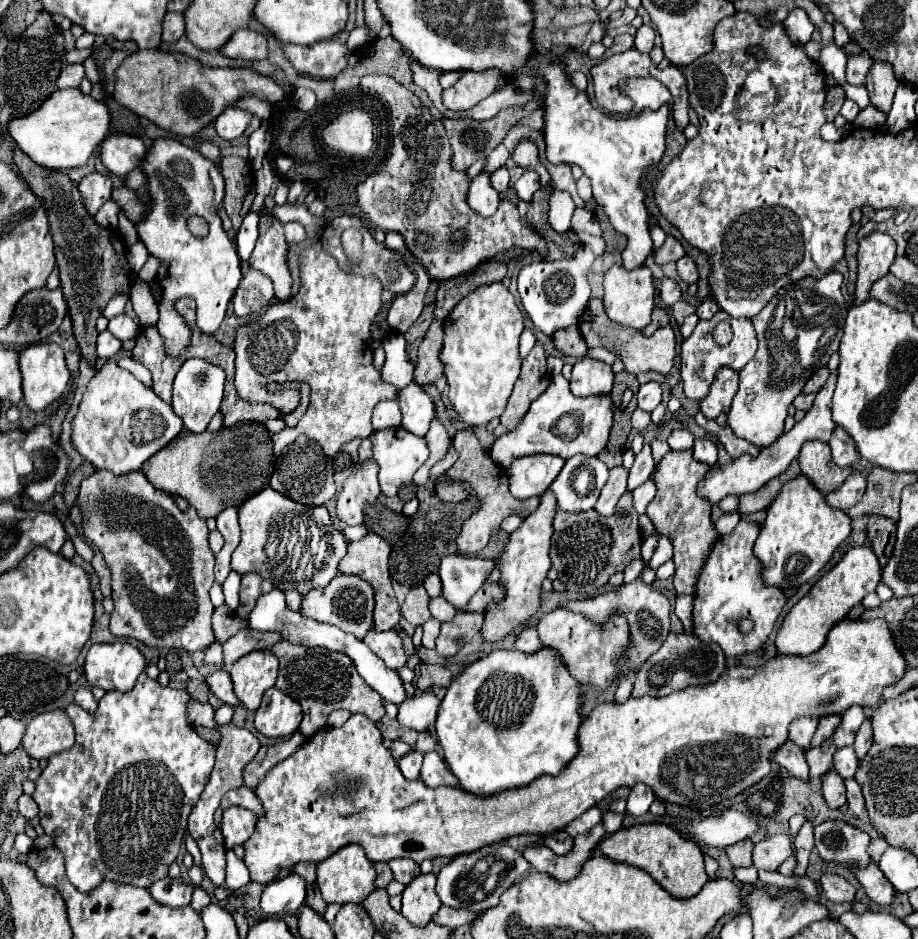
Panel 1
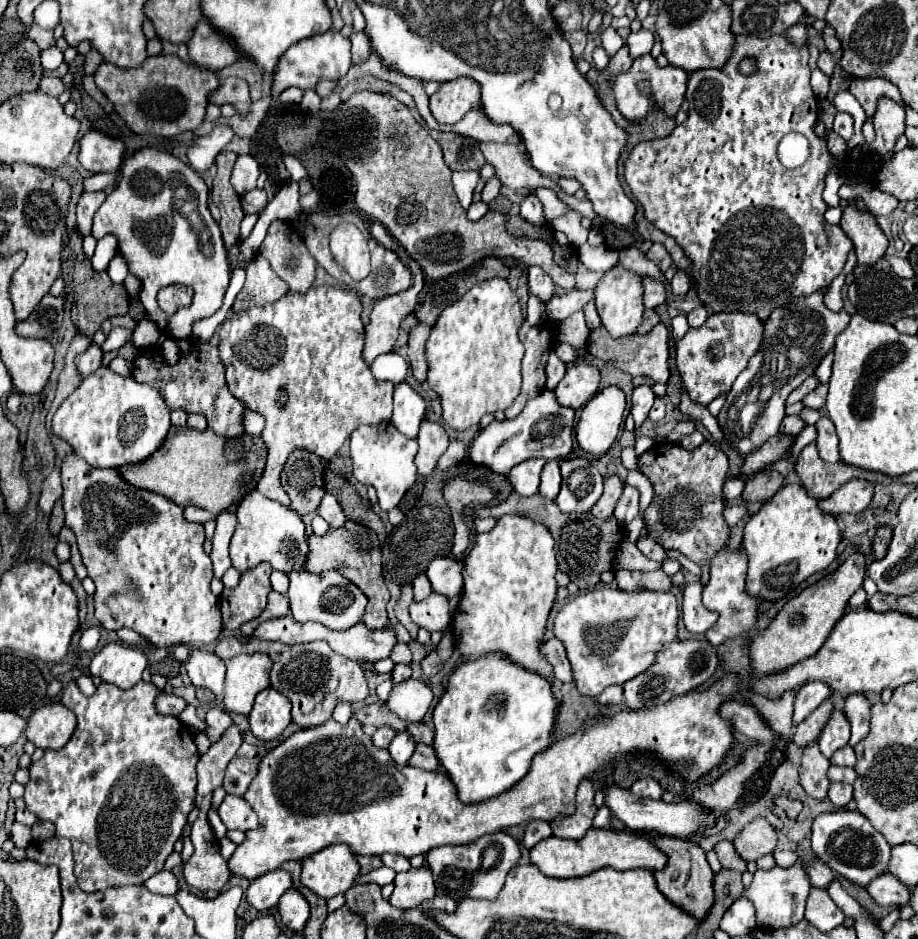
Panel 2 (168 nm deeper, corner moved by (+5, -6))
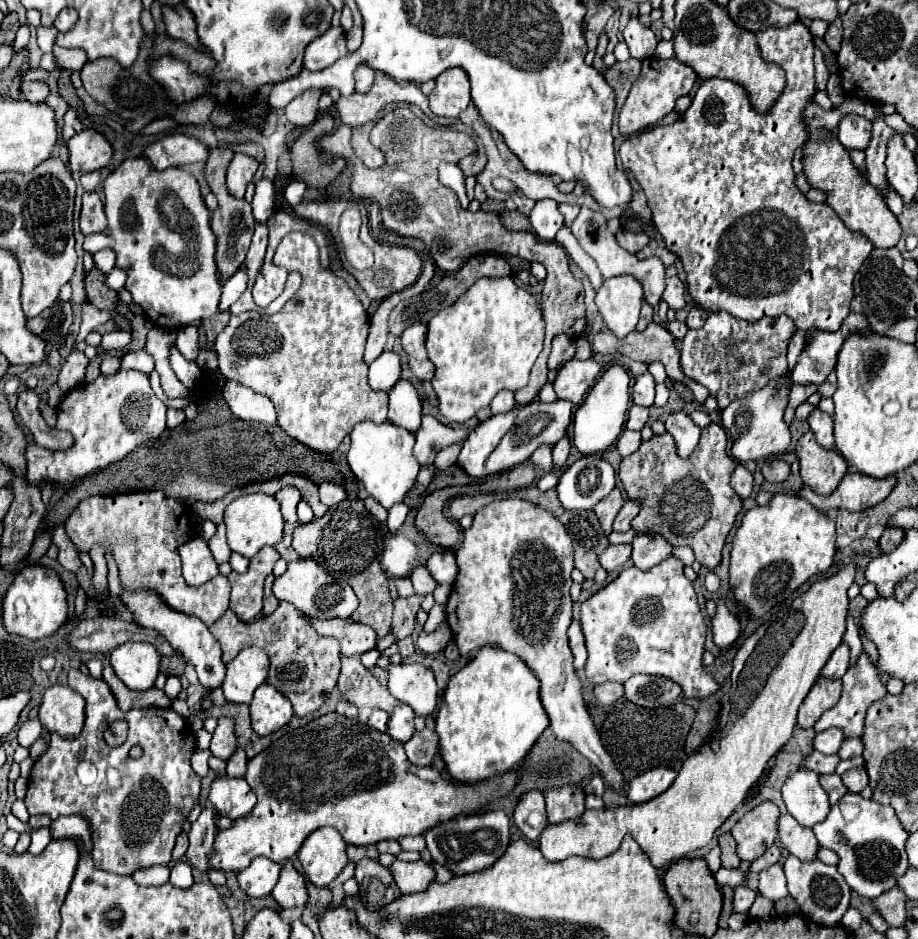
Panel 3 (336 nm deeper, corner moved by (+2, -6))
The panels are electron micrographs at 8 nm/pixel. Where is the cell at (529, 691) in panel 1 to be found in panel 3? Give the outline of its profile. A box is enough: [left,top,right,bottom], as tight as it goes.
[437,648,549,784]

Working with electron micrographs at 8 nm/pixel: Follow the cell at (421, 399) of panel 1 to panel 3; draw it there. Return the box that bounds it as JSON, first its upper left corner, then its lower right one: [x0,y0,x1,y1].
[387,380,421,432]

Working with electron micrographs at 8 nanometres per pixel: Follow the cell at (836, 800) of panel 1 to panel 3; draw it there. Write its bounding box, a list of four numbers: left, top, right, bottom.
[841,768,867,794]

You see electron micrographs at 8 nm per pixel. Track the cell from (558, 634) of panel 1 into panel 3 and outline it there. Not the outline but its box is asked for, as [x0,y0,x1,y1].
[581,556,721,698]

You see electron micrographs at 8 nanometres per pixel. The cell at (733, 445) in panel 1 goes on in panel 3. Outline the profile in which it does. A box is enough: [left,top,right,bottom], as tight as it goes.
[593,322,709,405]

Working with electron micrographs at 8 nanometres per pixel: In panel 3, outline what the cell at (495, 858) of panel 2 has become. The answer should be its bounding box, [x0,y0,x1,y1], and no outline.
[427,810,511,876]

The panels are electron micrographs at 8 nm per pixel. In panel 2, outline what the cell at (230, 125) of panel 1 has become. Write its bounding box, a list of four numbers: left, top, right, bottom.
[188,126,234,172]

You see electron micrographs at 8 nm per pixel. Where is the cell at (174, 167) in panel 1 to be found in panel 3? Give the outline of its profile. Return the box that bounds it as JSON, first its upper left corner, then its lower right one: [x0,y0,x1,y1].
[83,158,221,330]

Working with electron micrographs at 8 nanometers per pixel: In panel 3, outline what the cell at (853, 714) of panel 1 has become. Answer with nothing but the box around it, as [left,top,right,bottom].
[813,728,845,754]

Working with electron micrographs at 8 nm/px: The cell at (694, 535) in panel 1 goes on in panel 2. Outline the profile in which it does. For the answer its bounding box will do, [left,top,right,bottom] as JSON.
[638,440,730,584]

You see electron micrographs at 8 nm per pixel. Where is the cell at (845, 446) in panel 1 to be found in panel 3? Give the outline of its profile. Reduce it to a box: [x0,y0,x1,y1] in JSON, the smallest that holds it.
[809,408,835,450]

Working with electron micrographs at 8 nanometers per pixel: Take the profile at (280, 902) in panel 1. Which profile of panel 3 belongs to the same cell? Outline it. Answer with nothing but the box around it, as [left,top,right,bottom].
[237,858,281,898]

